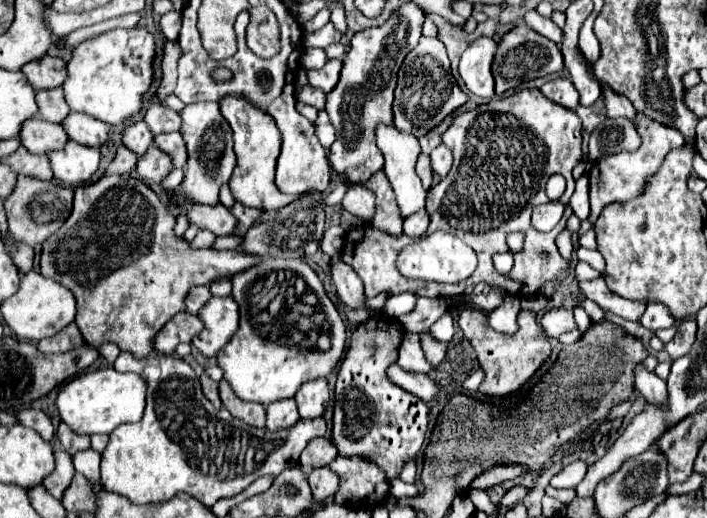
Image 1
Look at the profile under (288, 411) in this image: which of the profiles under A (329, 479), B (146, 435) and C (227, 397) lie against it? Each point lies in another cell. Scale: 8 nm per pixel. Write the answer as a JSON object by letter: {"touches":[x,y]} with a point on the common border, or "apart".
{"A":"apart","B":{"touches":[282,427]},"C":{"touches":[265,416]}}

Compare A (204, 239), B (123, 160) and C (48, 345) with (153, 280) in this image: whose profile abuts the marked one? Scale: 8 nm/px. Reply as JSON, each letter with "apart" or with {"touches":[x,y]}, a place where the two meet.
{"A":{"touches":[199,247]},"B":{"touches":[119,174]},"C":{"touches":[79,330]}}

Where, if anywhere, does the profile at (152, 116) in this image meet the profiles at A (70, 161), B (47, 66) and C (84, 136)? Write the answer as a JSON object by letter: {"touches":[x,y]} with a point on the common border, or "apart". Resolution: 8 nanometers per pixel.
{"A":"apart","B":"apart","C":"apart"}

